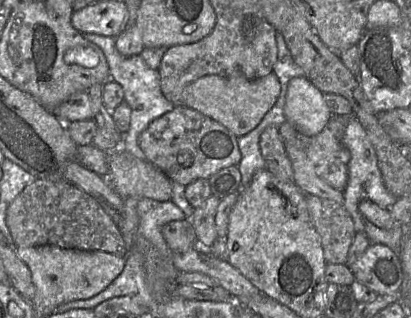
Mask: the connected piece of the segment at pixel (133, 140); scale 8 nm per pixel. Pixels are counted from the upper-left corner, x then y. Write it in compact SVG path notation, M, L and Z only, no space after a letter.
M82 33L82 35L102 50L109 67L110 79L121 85L124 101L131 109L129 130L122 137L120 148L141 160L145 160L145 155L138 143L140 134L154 119L174 108L174 104L168 101L161 92L158 70L148 67L140 55L124 56L119 53L115 45L115 37L94 33Z

